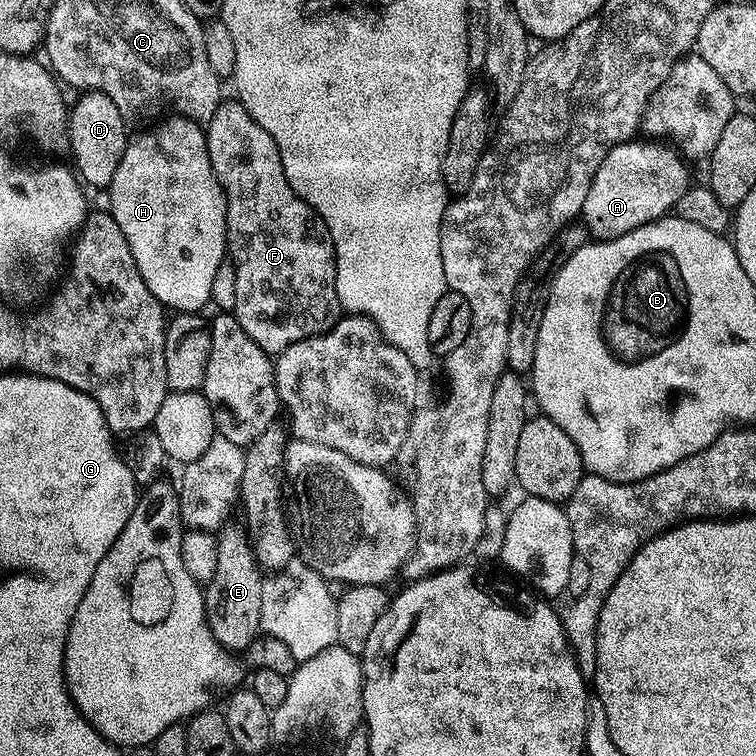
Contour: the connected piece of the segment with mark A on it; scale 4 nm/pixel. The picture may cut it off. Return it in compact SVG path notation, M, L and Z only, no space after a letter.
M640 139L627 140L606 154L594 176L590 194L586 194L582 222L596 240L613 240L638 226L669 215L678 198L682 198L690 186L688 168L679 151L664 142Z

